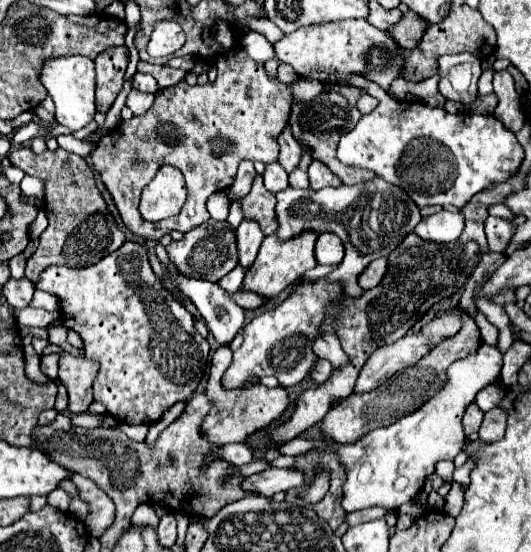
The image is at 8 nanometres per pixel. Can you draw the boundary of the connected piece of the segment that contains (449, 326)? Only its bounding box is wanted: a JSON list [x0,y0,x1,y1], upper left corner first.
[354,309,462,393]

